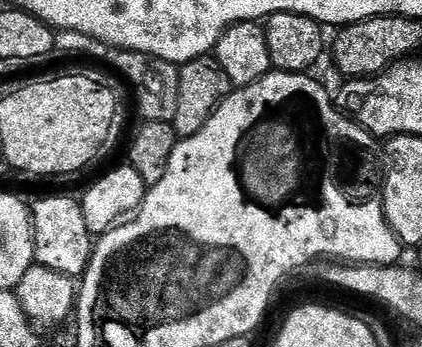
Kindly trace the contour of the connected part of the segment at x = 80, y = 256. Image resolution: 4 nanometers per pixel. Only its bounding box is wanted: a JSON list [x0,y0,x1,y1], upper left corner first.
[30,194,93,280]

